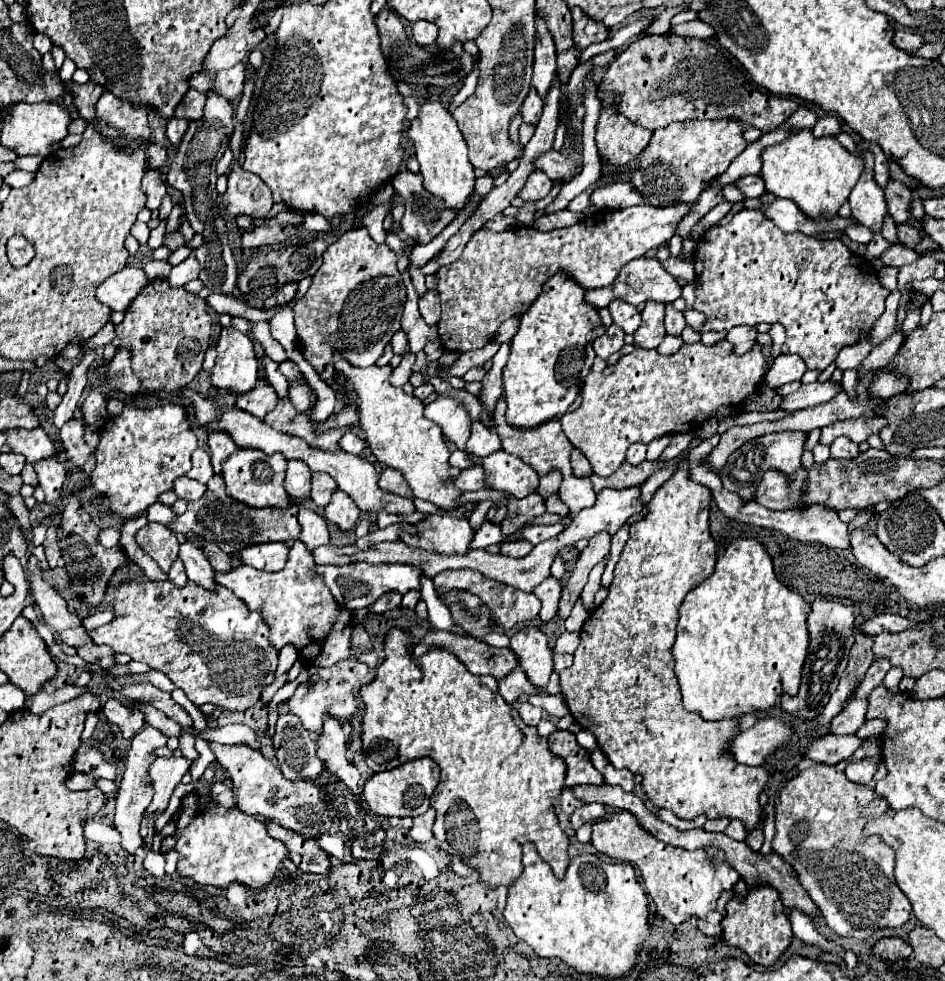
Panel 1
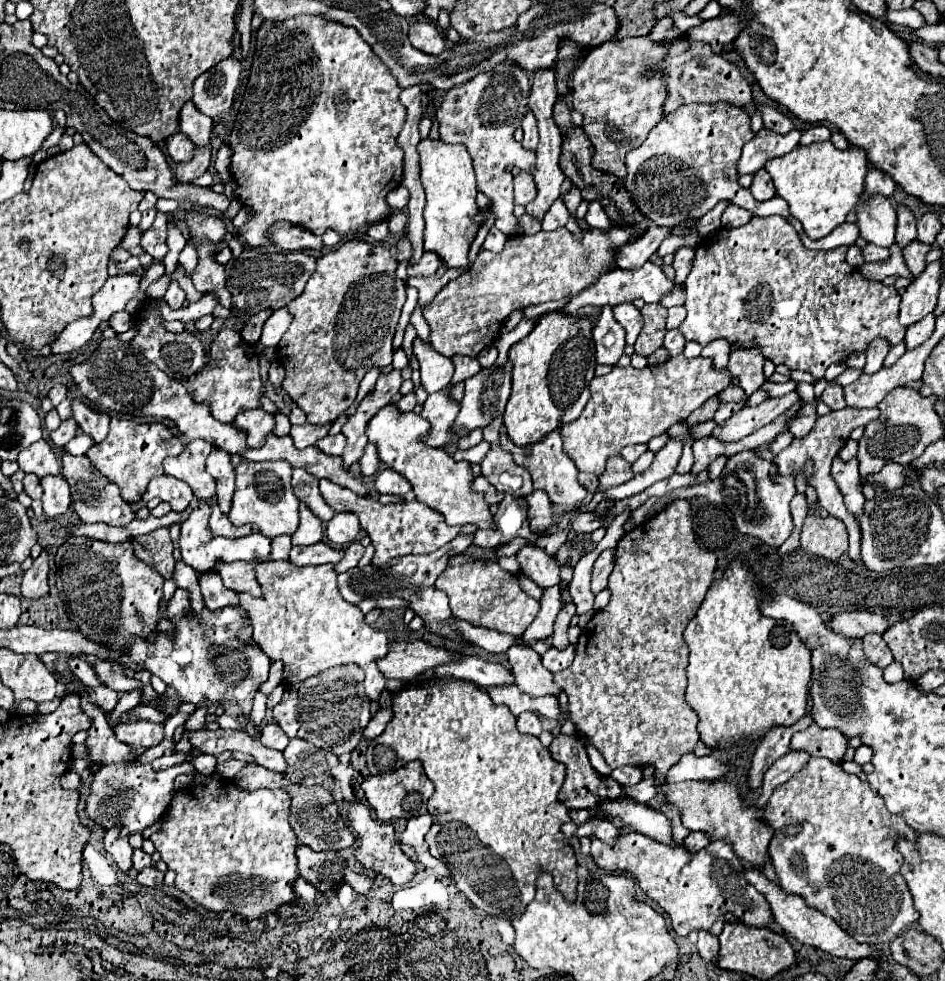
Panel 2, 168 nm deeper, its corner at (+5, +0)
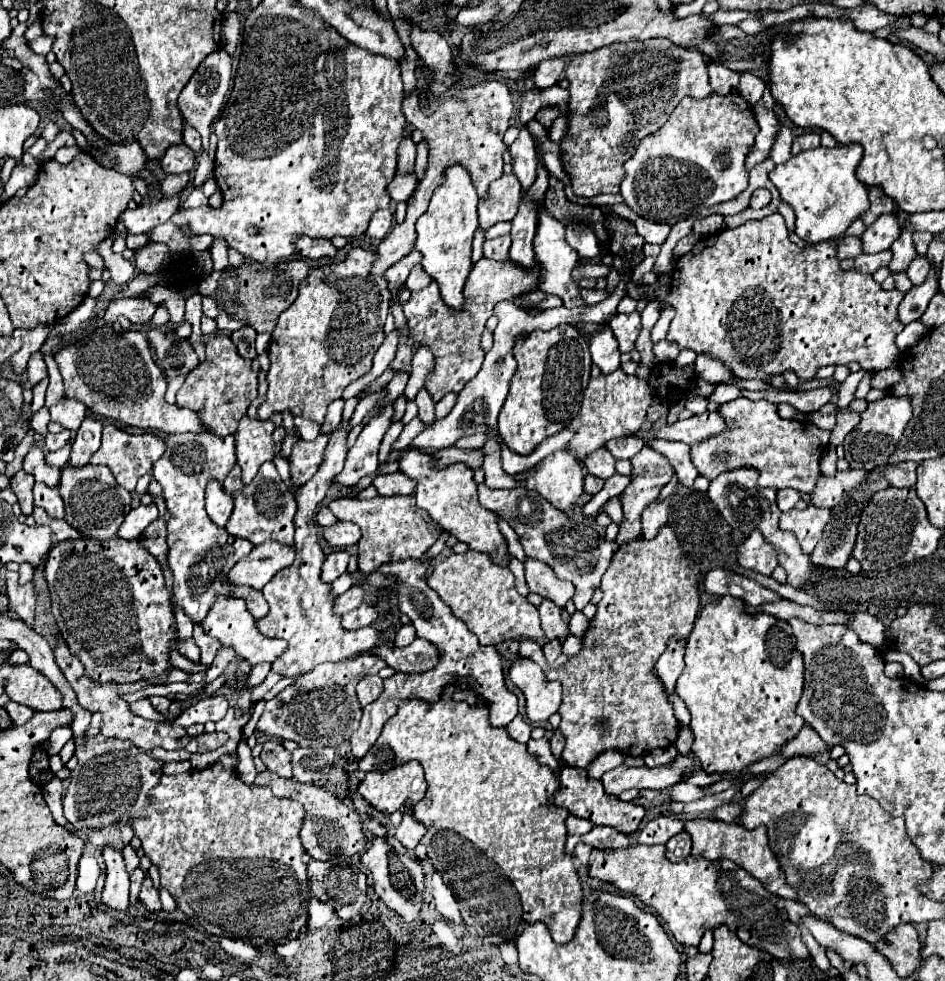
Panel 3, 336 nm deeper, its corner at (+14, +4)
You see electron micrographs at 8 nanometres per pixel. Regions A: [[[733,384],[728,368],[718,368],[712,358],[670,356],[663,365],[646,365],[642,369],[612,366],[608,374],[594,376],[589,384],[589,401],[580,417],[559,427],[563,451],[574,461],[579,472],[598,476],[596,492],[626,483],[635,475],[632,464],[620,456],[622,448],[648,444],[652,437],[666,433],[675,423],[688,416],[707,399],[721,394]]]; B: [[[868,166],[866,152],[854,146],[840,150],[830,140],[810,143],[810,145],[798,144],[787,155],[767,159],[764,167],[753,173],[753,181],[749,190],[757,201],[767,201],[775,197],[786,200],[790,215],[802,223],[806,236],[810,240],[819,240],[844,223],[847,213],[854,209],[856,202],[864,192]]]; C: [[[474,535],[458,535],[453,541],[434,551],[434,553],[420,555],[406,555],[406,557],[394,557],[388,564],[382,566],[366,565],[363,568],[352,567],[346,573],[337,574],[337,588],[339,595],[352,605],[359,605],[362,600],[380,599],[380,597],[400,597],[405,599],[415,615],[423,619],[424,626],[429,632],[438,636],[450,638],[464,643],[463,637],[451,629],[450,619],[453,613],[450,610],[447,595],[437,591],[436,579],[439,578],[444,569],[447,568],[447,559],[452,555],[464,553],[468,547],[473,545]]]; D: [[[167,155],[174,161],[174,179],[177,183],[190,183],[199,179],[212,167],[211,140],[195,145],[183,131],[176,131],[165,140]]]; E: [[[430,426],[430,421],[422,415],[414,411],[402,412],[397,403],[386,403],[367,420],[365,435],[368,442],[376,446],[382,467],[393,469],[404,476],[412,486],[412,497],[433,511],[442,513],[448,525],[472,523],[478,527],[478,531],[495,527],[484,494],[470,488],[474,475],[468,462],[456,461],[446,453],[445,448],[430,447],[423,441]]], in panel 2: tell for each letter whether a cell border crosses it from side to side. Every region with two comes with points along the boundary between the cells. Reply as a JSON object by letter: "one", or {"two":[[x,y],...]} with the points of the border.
{"A":{"two":[[619,456],[612,456],[606,462],[605,469],[598,476]]},"B":{"two":[[763,167],[770,177],[770,182],[776,196]]},"C":"one","D":{"two":[[195,145],[187,159],[174,163]]},"E":"one"}

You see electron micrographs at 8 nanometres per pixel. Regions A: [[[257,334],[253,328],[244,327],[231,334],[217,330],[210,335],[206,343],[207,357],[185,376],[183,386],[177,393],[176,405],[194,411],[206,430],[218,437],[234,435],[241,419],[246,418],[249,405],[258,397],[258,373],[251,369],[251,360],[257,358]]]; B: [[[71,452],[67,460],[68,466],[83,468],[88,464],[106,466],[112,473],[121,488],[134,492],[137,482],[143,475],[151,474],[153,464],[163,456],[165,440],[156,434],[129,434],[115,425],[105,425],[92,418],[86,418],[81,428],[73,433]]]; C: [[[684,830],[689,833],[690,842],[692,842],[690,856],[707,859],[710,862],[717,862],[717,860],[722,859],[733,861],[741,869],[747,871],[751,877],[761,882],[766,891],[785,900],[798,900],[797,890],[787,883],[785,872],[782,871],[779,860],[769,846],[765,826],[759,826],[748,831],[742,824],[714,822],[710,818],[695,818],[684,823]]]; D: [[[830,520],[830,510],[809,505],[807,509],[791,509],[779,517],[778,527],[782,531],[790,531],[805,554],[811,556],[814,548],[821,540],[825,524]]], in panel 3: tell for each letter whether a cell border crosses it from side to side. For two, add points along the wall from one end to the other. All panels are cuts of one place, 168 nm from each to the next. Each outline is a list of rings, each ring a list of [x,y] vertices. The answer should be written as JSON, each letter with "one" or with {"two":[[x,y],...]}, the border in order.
{"A":{"two":[[230,334],[229,338],[237,352],[242,357],[250,360]]},"B":{"two":[[102,426],[100,446],[91,456],[90,463]]},"C":"one","D":"one"}

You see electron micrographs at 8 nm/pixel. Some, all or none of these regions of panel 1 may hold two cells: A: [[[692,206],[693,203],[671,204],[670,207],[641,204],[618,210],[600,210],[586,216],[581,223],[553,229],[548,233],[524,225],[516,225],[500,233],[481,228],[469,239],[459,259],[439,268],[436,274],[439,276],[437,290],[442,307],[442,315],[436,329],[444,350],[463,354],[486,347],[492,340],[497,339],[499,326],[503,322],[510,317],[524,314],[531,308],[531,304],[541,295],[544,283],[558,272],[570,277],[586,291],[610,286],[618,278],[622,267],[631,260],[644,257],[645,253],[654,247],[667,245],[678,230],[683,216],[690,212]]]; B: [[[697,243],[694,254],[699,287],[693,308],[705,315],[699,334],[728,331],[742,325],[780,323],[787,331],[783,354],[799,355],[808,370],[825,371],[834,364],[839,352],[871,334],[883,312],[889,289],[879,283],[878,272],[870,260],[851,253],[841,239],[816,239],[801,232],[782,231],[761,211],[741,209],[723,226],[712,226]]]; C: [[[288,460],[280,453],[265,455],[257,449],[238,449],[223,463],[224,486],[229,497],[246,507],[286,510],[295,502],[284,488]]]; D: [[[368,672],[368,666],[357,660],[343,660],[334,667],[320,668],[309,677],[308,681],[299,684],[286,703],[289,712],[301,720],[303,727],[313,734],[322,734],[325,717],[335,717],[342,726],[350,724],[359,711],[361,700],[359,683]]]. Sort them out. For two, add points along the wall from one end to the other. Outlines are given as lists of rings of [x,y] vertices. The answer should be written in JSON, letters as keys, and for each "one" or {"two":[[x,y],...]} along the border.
{"A":"one","B":"one","C":"one","D":"one"}

